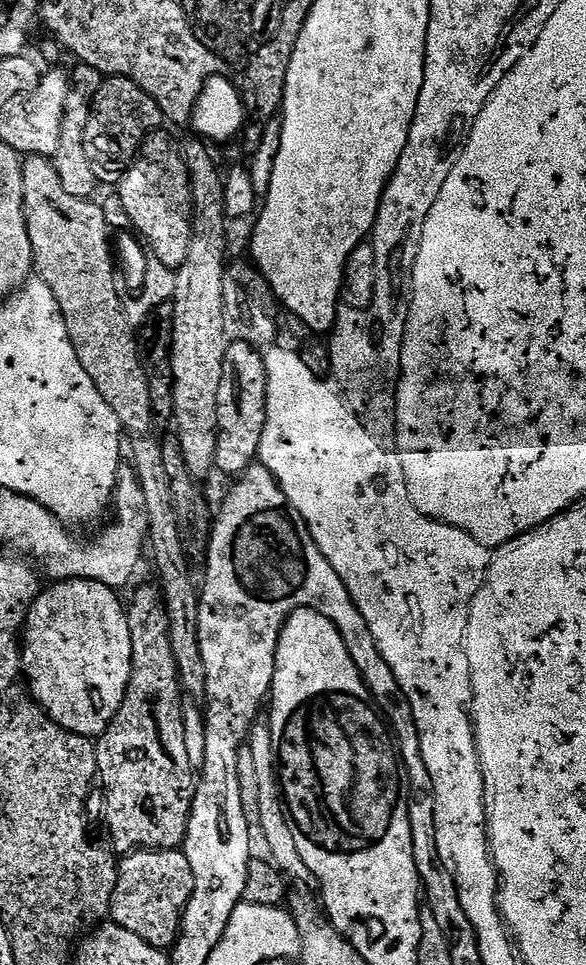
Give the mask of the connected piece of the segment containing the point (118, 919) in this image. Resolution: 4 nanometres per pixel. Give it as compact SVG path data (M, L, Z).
M146 848L127 853L119 861L112 895L111 923L138 934L150 946L171 949L180 937L180 923L194 894L194 870L175 848Z

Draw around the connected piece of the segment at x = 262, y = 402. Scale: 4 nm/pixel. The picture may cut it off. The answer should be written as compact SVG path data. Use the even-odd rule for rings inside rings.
M233 339L228 346L224 366L230 378L224 379L218 394L218 442L217 453L259 453L262 430L266 426L266 390L268 371L264 365L264 352L247 339Z

